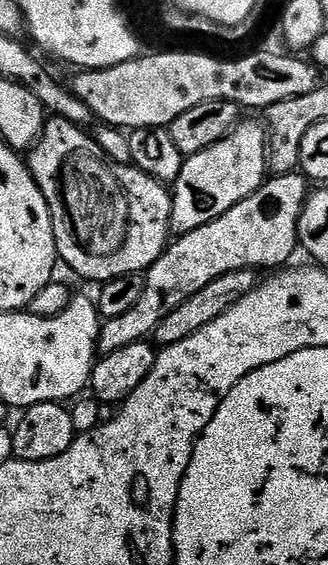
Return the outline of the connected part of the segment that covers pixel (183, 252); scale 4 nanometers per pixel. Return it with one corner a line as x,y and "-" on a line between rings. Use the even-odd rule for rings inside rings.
303,174
278,175
269,178
253,195
238,201
238,205
234,205
229,211
222,213
222,217
173,238
162,253
162,257
158,257
158,261
154,261
154,265
148,267
144,275
142,297
138,297
137,303
128,312
122,313
122,317
103,320
100,329
99,350
103,354
109,355
114,353
114,349
122,349
122,345
134,345
147,340
155,332
156,326
167,315
174,313
174,309
178,309
178,305
190,301
190,297
194,297
194,293
198,293
198,289
206,289
206,285
210,285
210,281
218,281
218,277
222,277
226,273
261,269
260,267
283,268
289,262
287,259
298,251
300,238
298,221
302,217
302,209
309,194
310,183

